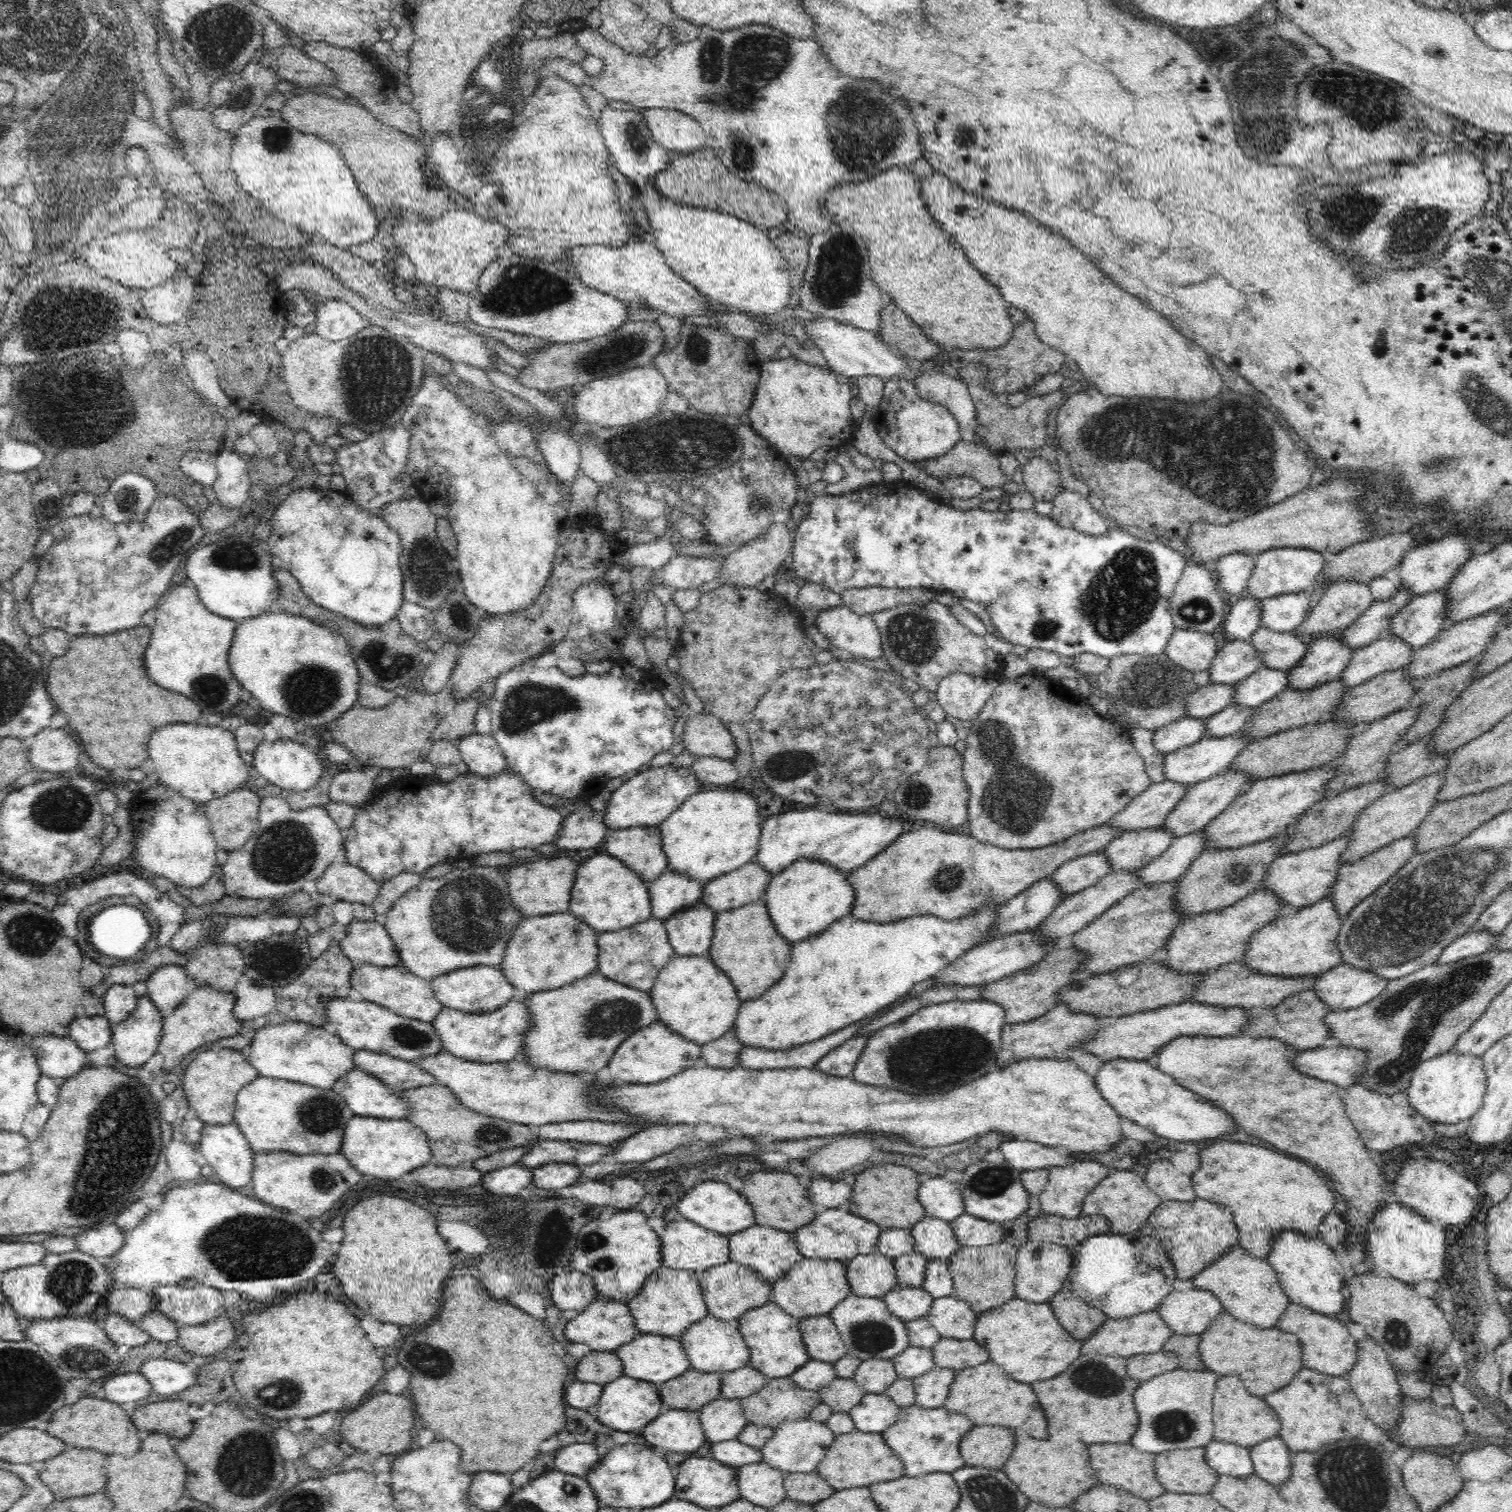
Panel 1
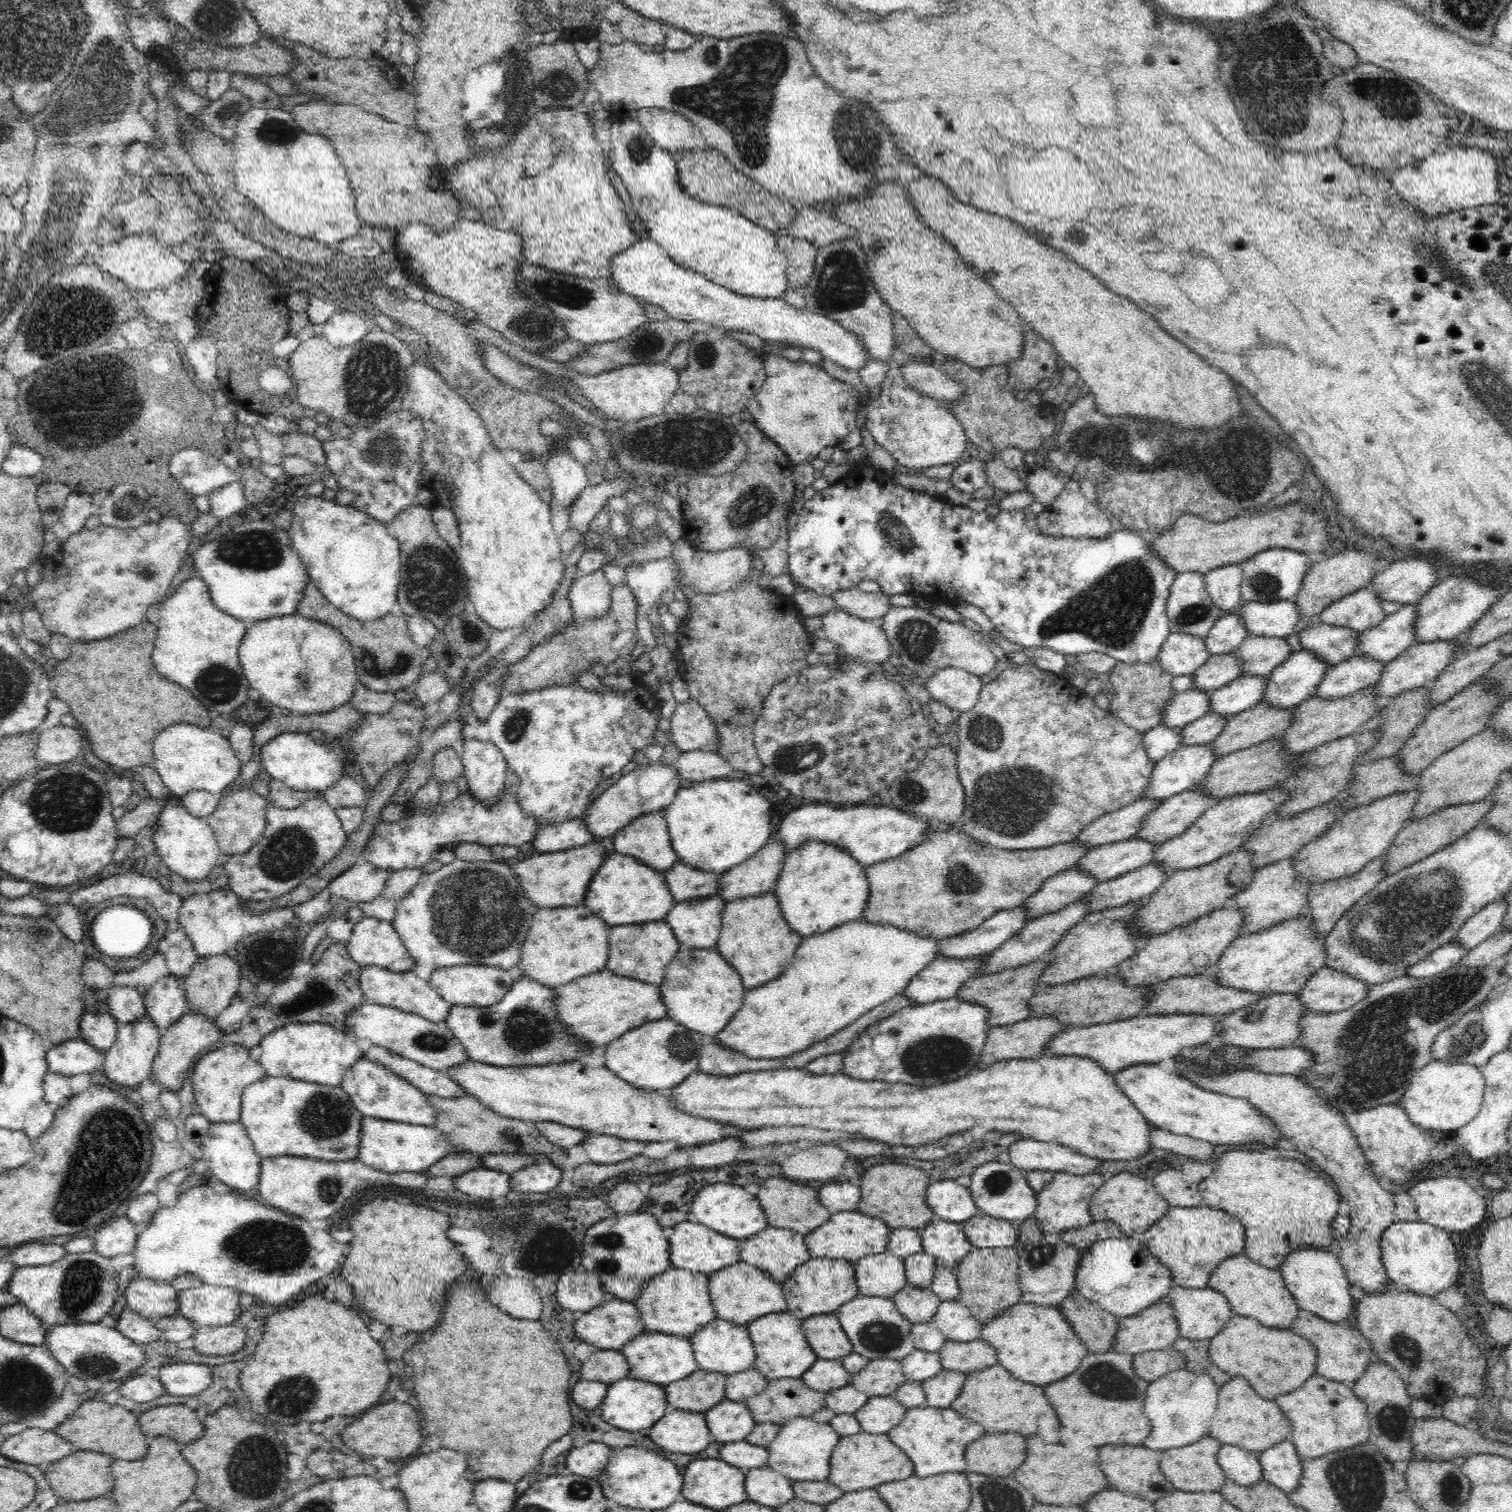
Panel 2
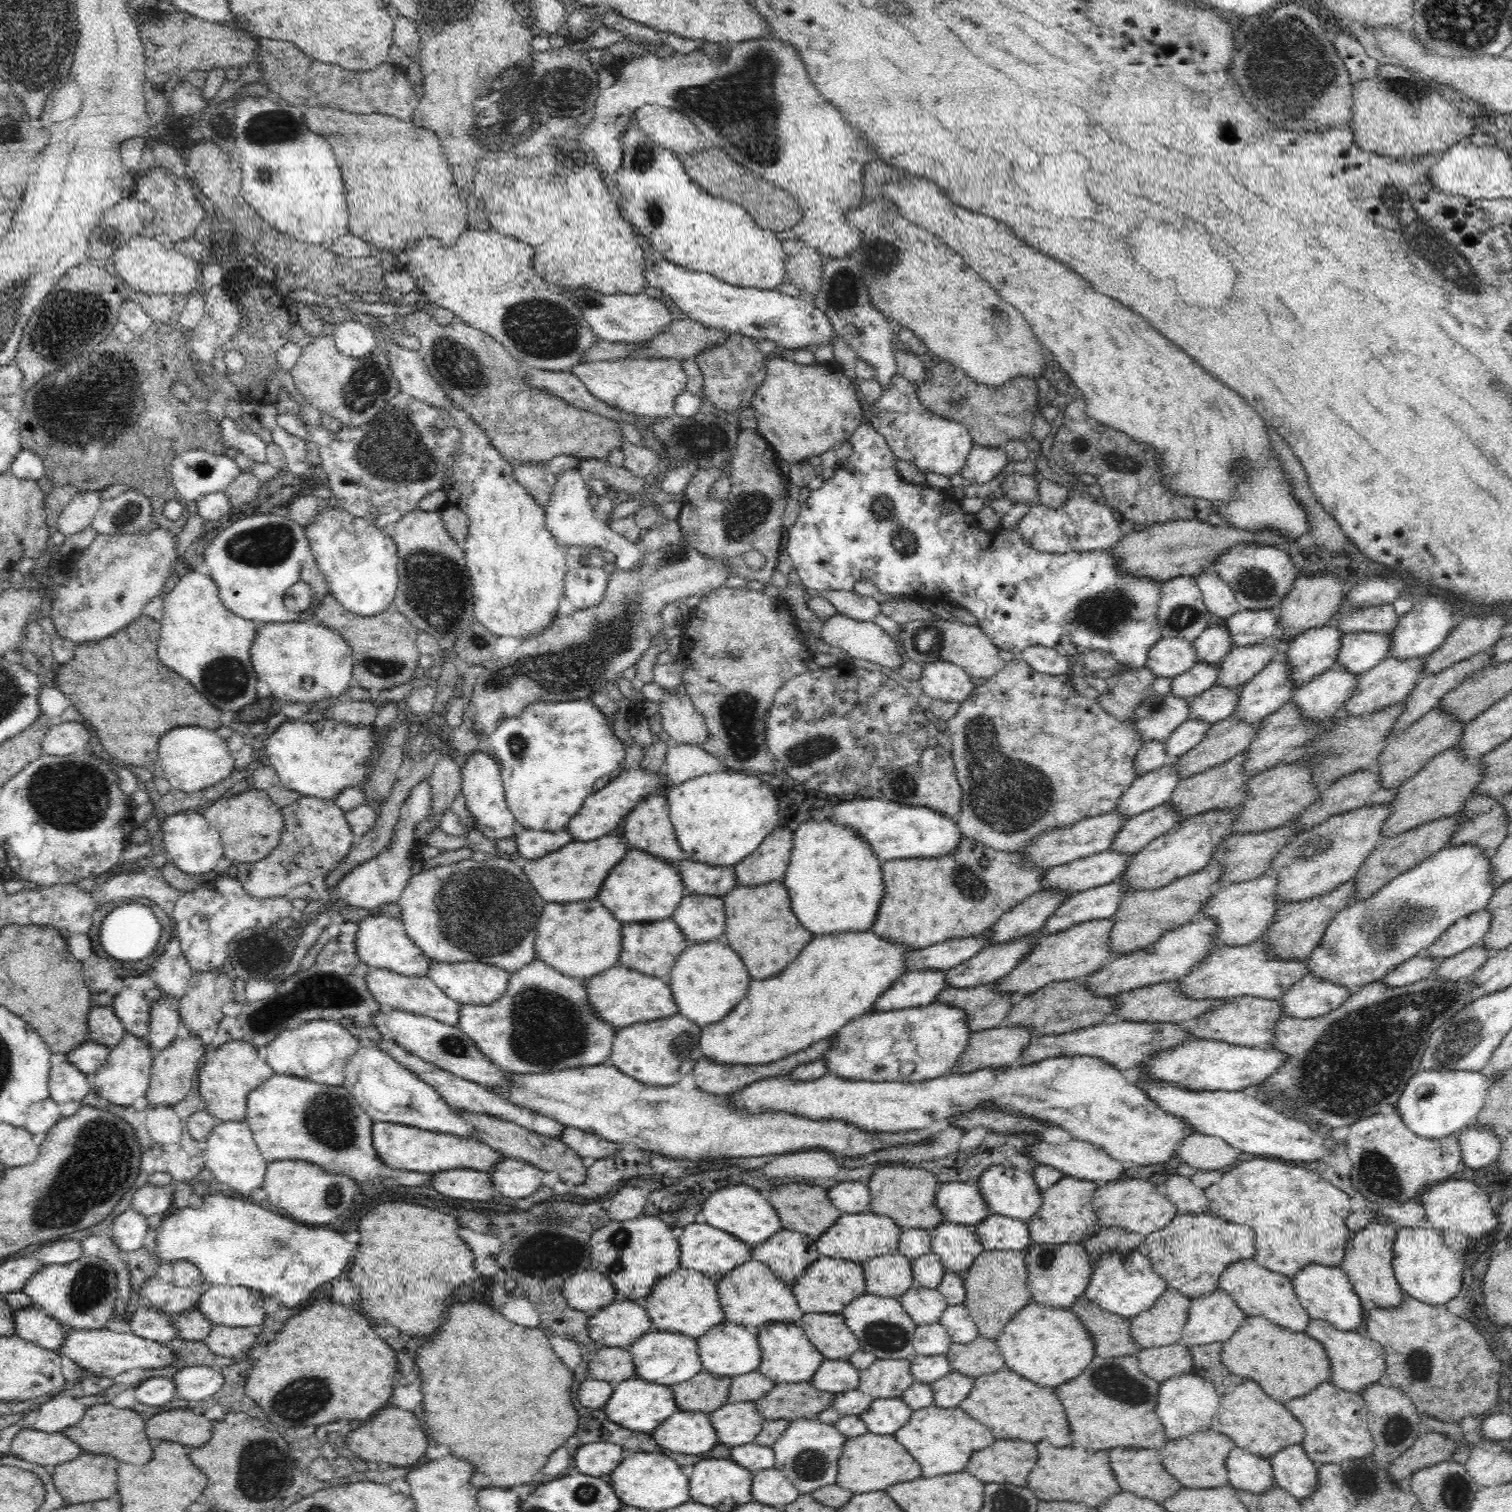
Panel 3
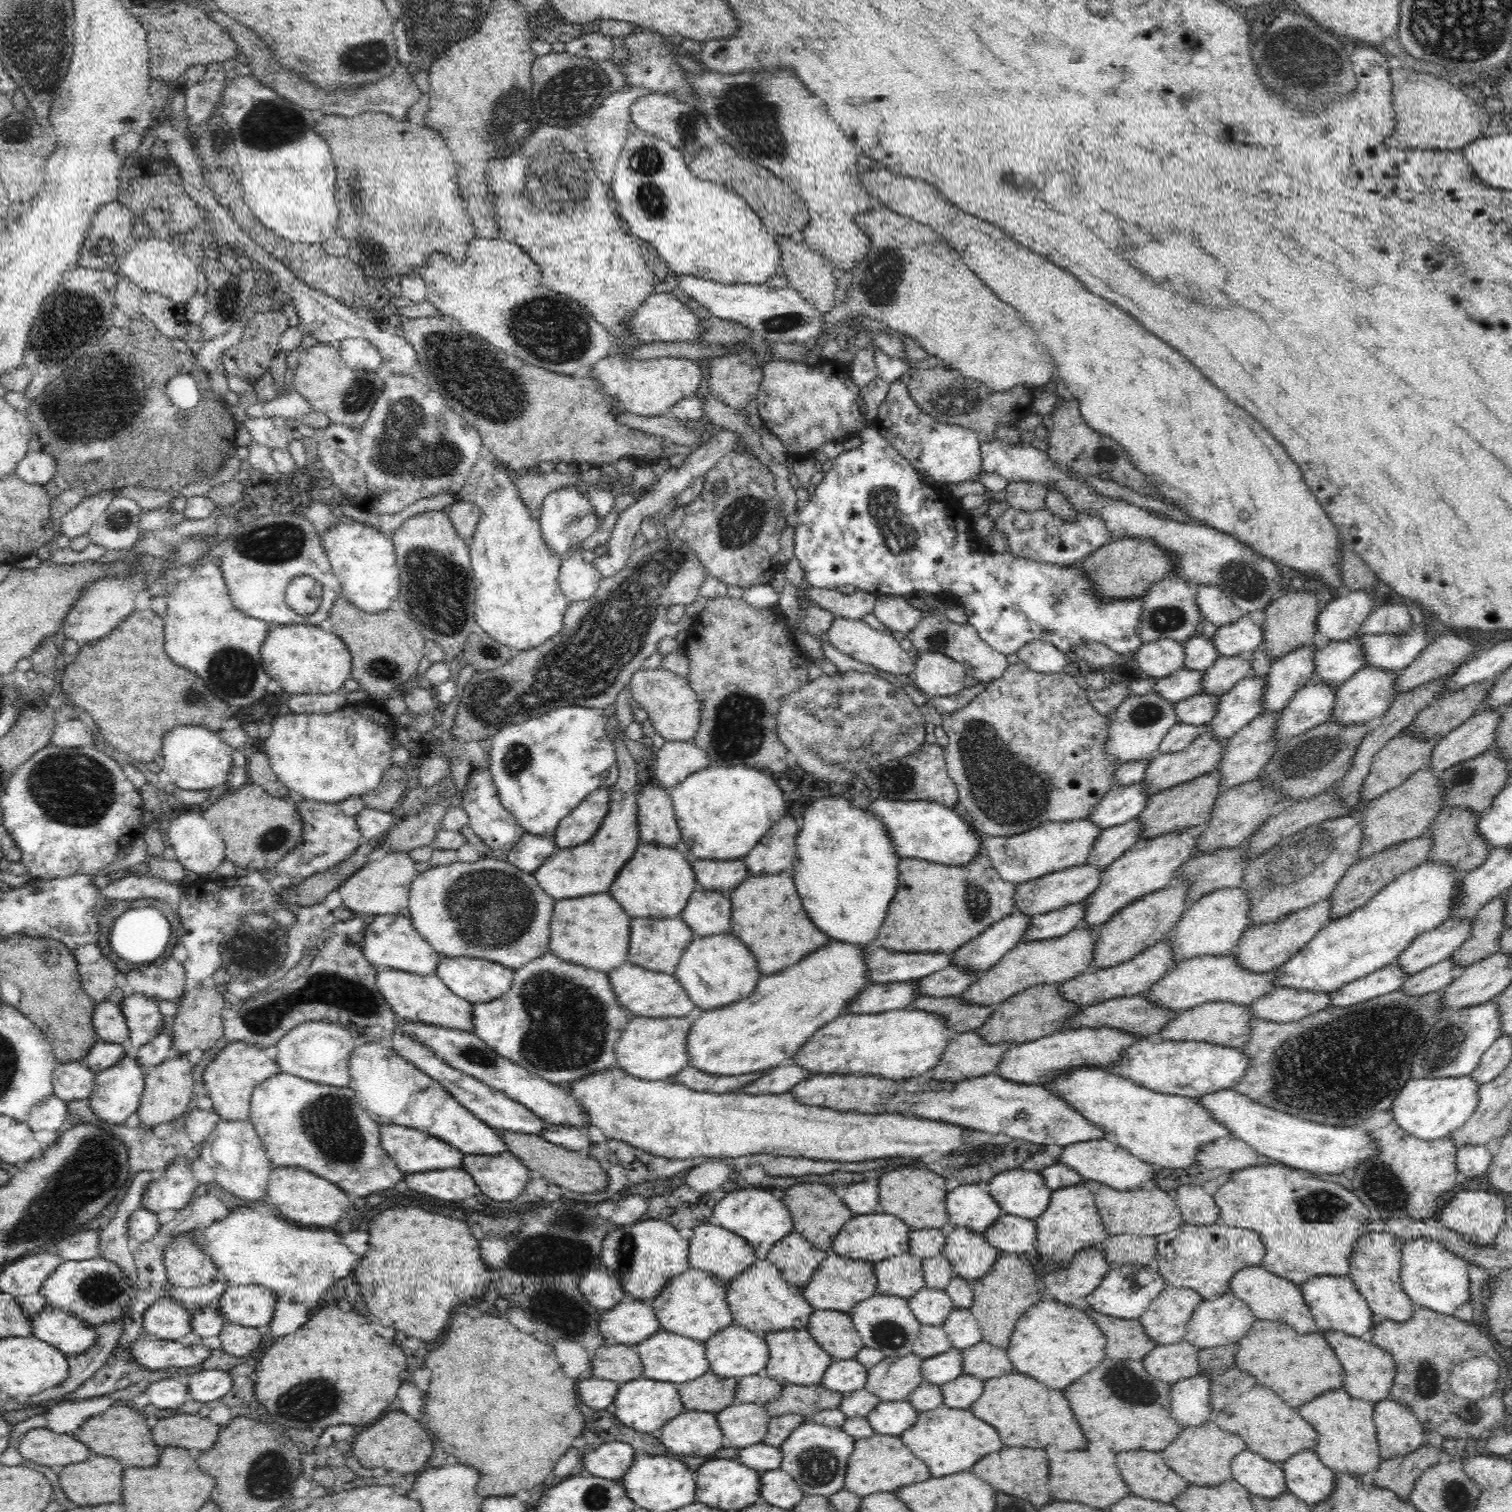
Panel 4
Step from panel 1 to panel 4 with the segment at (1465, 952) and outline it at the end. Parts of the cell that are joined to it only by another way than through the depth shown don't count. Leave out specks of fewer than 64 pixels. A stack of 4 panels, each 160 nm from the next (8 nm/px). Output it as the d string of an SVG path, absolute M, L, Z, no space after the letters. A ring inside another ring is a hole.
M1394 962L1368 976L1344 984L1336 992L1331 992L1330 1004L1334 1007L1352 1007L1355 1004L1397 991L1409 977L1410 974Z

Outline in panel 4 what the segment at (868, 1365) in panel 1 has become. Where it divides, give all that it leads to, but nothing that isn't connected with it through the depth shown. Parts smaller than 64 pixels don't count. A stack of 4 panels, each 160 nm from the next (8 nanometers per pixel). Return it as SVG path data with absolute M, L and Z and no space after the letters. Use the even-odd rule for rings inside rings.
M909 1353L904 1356L884 1357L868 1369L865 1390L884 1401L904 1401L925 1380L921 1366L923 1358Z

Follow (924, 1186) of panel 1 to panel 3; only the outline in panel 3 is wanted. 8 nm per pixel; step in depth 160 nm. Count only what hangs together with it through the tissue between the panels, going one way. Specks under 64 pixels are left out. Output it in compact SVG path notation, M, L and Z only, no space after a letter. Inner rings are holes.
M958 1181L941 1185L936 1193L936 1202L948 1223L977 1225L991 1214L980 1189L969 1183Z

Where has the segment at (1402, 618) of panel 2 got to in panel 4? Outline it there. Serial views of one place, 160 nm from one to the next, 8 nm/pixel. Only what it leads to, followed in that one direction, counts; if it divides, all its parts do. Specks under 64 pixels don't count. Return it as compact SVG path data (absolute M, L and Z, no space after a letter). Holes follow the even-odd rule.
M1360 635L1352 636L1344 642L1330 642L1324 648L1316 646L1313 678L1340 687L1365 667L1365 649L1359 638Z

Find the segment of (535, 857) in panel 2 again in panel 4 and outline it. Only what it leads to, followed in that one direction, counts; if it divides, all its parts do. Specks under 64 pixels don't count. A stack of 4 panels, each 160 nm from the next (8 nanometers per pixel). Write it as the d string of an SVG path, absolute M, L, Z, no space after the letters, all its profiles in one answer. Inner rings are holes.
M617 715L607 718L606 732L613 740L616 751L620 778L612 787L612 794L608 800L608 814L600 824L598 832L588 842L570 848L558 848L549 856L543 865L533 872L537 883L555 899L576 898L606 892L620 869L632 858L639 845L639 830L637 821L637 793L640 787L638 782L637 762L626 749L626 743L616 735L618 727Z

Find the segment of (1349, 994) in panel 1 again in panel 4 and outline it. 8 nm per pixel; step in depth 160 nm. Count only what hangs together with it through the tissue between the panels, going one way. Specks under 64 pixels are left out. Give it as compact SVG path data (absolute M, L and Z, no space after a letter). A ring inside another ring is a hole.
M1278 987L1252 1002L1250 1013L1254 1019L1287 1023L1316 1014L1329 1005L1330 993Z

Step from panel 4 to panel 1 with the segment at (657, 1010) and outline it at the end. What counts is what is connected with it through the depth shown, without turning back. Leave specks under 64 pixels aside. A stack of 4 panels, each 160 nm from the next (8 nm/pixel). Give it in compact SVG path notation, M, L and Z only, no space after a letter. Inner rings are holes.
M599 972L551 991L529 993L527 1003L531 1027L519 1060L552 1072L593 1076L607 1066L620 1043L659 1020L649 992L620 984Z

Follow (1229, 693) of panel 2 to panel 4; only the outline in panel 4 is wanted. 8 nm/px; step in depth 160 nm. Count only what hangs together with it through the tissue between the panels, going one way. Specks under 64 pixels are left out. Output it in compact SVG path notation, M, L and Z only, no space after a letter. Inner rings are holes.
M1206 692L1189 697L1187 700L1175 704L1176 720L1203 728L1216 716L1220 700L1221 696Z

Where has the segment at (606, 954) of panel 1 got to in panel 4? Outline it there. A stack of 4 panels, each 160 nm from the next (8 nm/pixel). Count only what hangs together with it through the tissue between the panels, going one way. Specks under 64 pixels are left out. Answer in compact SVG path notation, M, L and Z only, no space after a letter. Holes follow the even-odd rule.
M680 915L669 919L634 917L631 920L630 948L626 962L650 971L673 974L693 938L696 936Z

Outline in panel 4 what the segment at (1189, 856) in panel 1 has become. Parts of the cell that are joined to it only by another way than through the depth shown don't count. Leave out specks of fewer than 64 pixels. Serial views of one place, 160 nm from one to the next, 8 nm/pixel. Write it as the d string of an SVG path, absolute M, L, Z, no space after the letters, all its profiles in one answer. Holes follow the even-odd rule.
M1086 901L1075 902L1059 909L1032 917L1030 926L1026 930L1026 936L1022 938L1022 941L1062 936L1082 923L1087 912Z

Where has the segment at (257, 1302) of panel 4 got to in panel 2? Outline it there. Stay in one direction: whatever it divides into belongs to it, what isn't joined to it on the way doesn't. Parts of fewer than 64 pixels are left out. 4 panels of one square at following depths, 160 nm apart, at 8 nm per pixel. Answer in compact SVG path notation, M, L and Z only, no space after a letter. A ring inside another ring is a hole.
M202 1283L196 1288L178 1291L179 1310L192 1324L200 1327L232 1325L243 1311L238 1305L240 1293L233 1288Z

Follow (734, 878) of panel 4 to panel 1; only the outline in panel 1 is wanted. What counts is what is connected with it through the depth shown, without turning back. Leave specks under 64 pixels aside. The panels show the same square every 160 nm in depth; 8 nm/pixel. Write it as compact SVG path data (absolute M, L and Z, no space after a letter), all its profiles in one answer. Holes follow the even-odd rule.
M666 872L660 875L656 880L650 882L649 895L652 905L652 919L665 921L675 913L688 909L689 907L699 904L702 898L704 882L692 880L681 872Z

